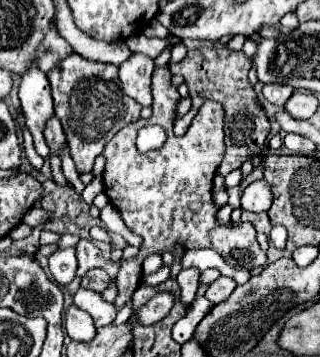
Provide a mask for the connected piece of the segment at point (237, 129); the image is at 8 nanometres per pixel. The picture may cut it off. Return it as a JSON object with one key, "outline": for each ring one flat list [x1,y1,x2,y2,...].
{"outline":[[200,47,188,51,188,55,180,63,172,63,170,71,186,77,186,85,192,95,190,113,208,99,220,101,226,109,226,155,216,171,218,175,226,177,234,169,240,169,242,163,248,161,252,155,262,153,264,143,270,135,270,121,248,81,250,59,242,51,230,51,228,47]]}

